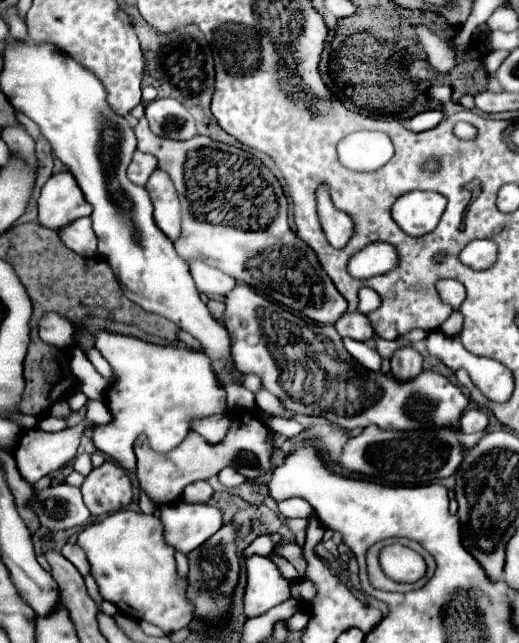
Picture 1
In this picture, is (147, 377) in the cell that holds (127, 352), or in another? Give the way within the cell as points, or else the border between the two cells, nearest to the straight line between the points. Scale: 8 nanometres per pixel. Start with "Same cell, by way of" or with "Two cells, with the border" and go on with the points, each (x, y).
Same cell, by way of (134, 365)

